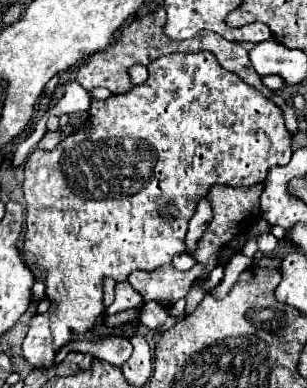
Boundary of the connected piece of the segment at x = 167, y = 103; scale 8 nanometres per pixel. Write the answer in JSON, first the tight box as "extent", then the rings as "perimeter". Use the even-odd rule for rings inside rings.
{"extent":[23,50,291,368],"perimeter":[[[207,50],[201,52],[179,52],[179,54],[167,54],[163,58],[157,58],[149,66],[149,80],[145,84],[133,86],[131,92],[111,96],[107,100],[93,100],[89,108],[89,122],[79,128],[77,134],[69,136],[61,144],[57,144],[53,150],[33,150],[33,154],[25,162],[25,180],[23,180],[23,196],[25,196],[25,208],[27,208],[27,228],[25,228],[25,240],[23,240],[23,260],[29,266],[29,270],[41,278],[47,286],[45,294],[51,300],[51,308],[45,314],[37,314],[31,320],[31,328],[23,340],[23,356],[33,368],[49,368],[55,364],[57,352],[69,344],[69,338],[73,336],[85,336],[93,330],[95,322],[105,310],[103,304],[103,279],[110,277],[116,282],[127,280],[131,272],[135,270],[155,270],[161,264],[171,262],[175,254],[185,252],[185,234],[187,234],[187,222],[191,220],[195,206],[201,196],[209,192],[213,184],[225,184],[225,186],[253,186],[257,182],[263,182],[267,176],[267,170],[271,166],[283,166],[291,160],[291,132],[283,124],[281,110],[265,98],[261,92],[245,84],[237,74],[231,74],[219,66],[217,58],[209,54]]]}

